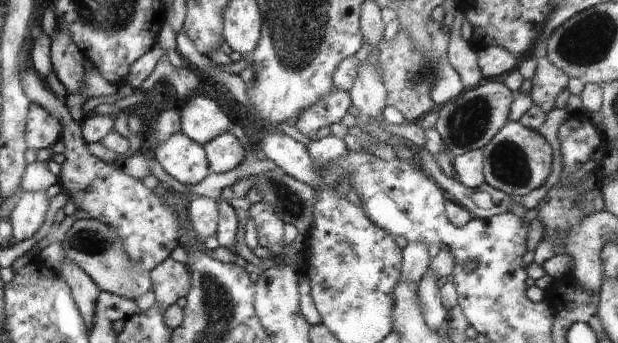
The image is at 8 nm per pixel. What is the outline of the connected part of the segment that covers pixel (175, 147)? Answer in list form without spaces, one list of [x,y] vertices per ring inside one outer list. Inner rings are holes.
[[[182,132],[159,142],[153,154],[169,176],[187,186],[198,186],[211,173],[203,146]]]

